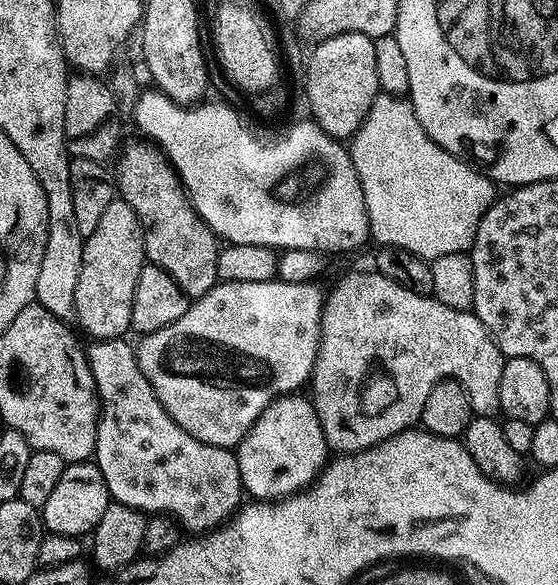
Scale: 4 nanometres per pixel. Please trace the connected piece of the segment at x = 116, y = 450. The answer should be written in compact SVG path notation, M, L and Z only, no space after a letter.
M126 339L90 343L90 345L87 344L85 346L85 351L86 362L92 371L92 379L94 380L96 391L98 392L98 430L96 431L96 445L94 447L93 460L100 467L100 475L104 475L104 483L108 487L111 498L119 505L138 509L141 513L147 515L165 515L177 522L183 530L186 528L187 531L190 532L187 534L190 535L203 535L209 533L211 529L225 525L226 522L238 512L244 501L244 490L242 488L242 480L240 479L237 452L235 452L234 449L212 447L208 443L200 443L196 439L192 439L192 435L188 435L188 431L184 431L184 427L180 427L170 418L168 411L164 411L164 407L160 403L156 391L152 391L152 383L148 383L144 371L140 371L140 363L138 362L135 346L133 344L129 345Z

